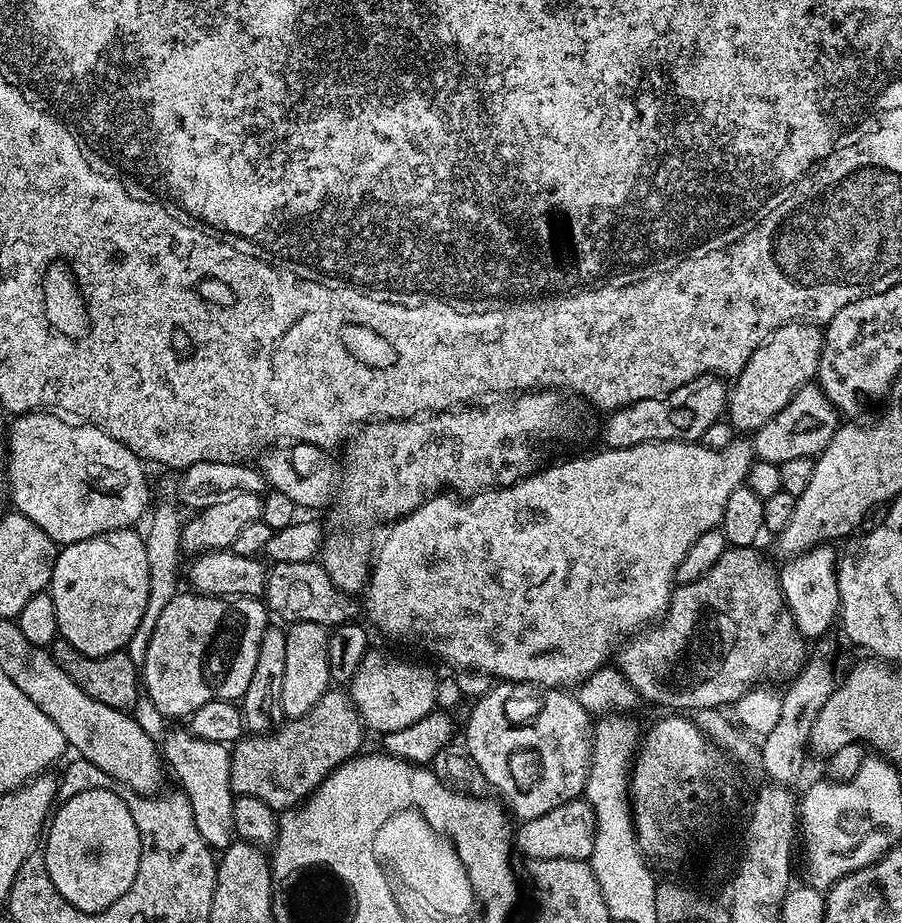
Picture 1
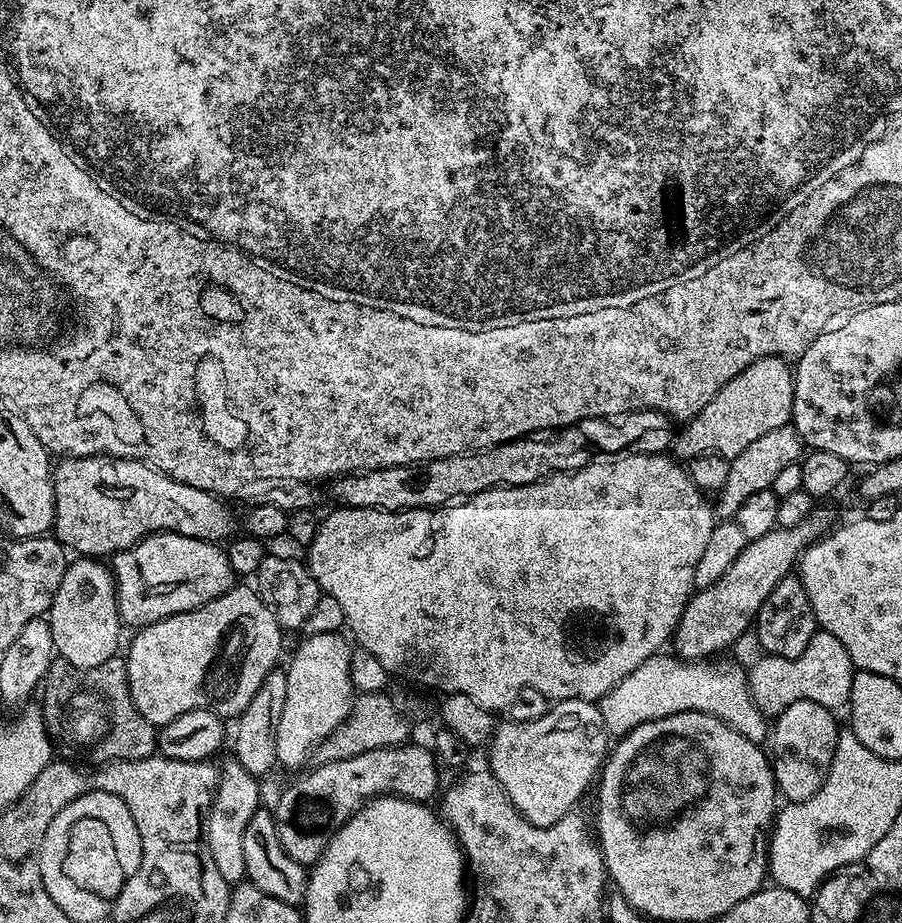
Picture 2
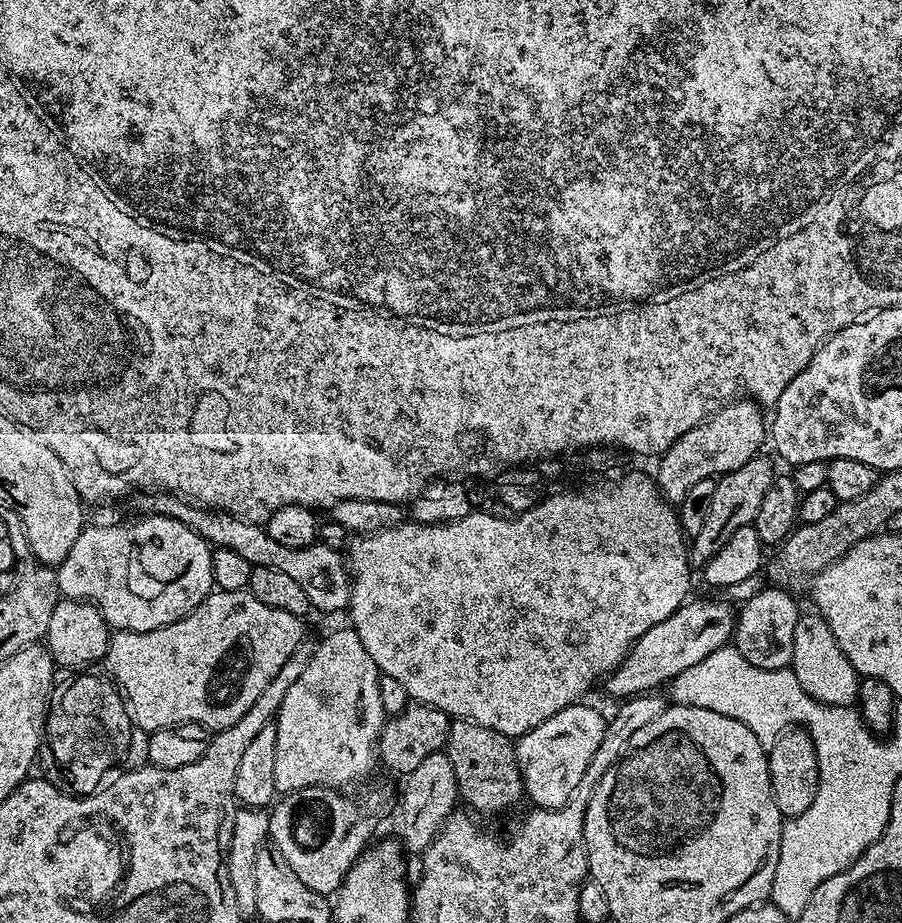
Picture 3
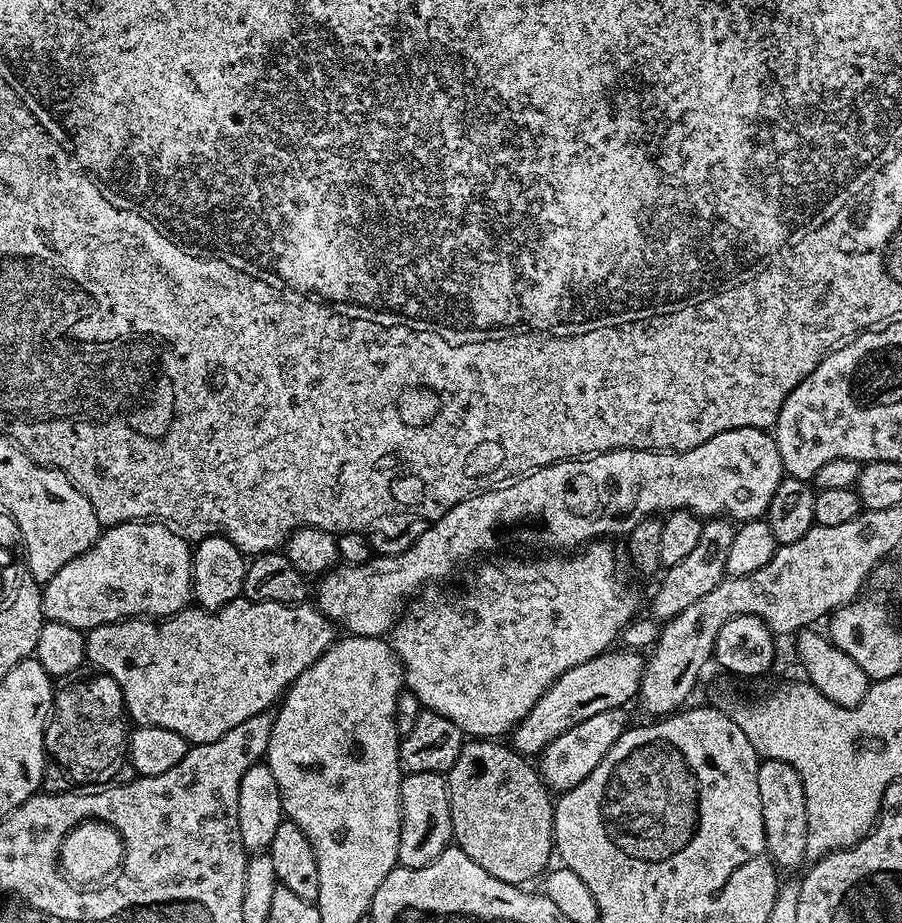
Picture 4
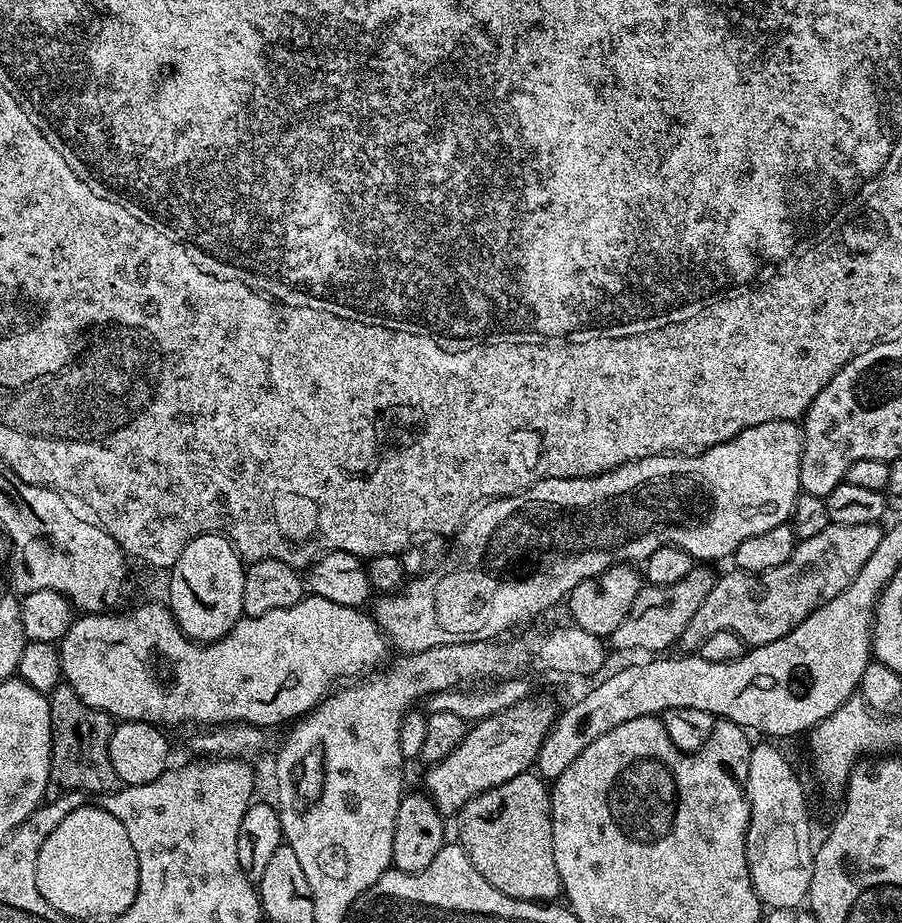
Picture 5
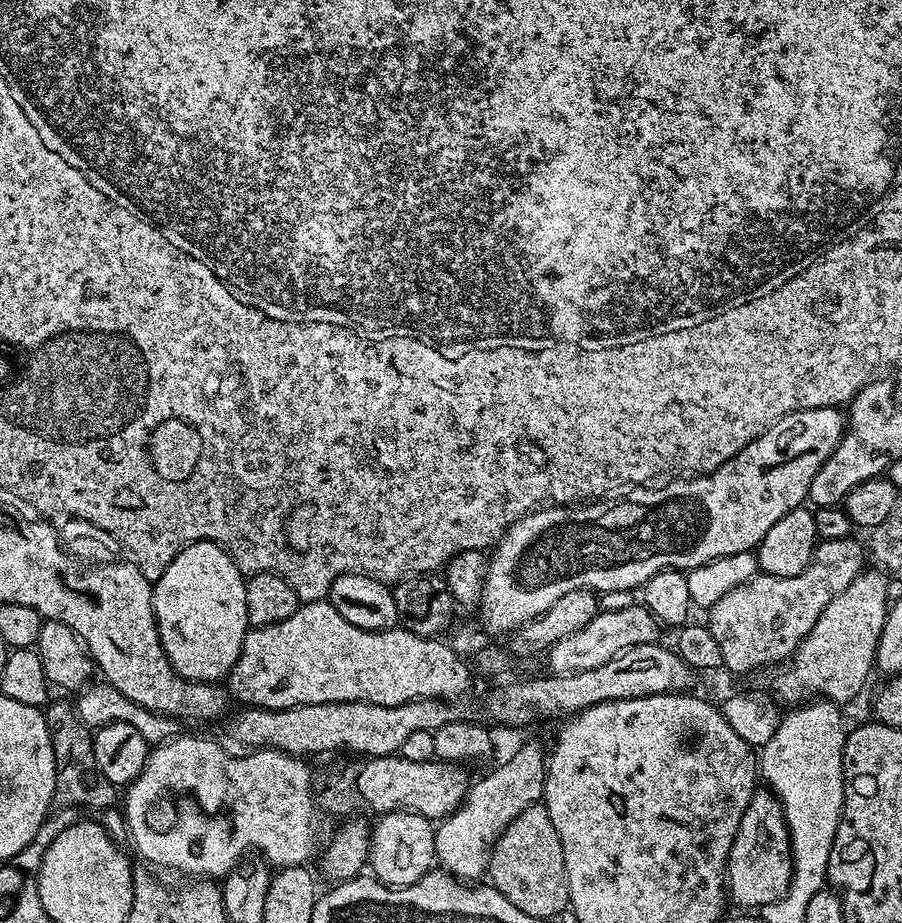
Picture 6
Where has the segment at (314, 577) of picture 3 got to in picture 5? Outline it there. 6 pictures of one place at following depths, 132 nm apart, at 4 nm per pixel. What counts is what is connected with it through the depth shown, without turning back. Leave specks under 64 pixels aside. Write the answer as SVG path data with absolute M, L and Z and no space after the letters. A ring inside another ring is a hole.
M771 420L770 422L762 422L758 426L750 426L746 430L738 432L734 438L713 448L707 448L705 452L699 452L697 456L681 456L679 454L651 456L641 460L631 460L597 476L550 478L530 485L523 492L517 492L515 496L497 496L481 503L465 519L455 535L451 537L452 549L449 550L448 557L433 572L428 570L409 579L403 585L402 590L395 594L381 595L380 601L376 605L374 605L375 603L371 605L370 615L376 625L382 629L385 637L395 647L396 644L400 647L401 653L411 654L447 644L469 644L479 640L496 640L502 637L500 635L507 628L512 628L515 624L524 624L527 620L542 615L547 608L554 607L559 600L561 603L568 593L574 590L574 586L578 586L578 582L582 582L586 578L594 578L616 564L635 565L637 562L648 560L650 554L654 554L654 550L667 544L686 550L686 554L690 554L693 561L696 562L712 562L708 560L724 560L727 556L728 559L735 557L737 546L741 542L746 542L746 538L754 538L754 534L762 534L765 530L774 530L774 526L782 526L791 521L794 502L801 494L800 463L802 462L803 449L804 438L799 423L790 420Z

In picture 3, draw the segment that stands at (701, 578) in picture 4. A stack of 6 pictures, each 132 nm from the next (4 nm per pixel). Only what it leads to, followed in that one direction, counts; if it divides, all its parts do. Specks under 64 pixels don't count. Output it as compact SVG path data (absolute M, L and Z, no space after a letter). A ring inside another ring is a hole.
M758 454L750 462L746 462L746 466L738 466L738 470L728 472L716 480L714 498L706 522L702 525L702 531L690 540L690 560L693 565L702 566L710 558L714 558L714 554L718 554L722 546L726 546L730 534L742 530L742 526L755 525L758 506L766 490L770 490L773 479L771 462L764 454Z

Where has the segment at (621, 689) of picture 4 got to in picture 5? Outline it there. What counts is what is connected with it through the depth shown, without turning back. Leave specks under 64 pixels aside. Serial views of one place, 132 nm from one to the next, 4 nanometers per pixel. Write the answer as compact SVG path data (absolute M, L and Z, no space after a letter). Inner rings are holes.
M529 698L502 710L485 720L477 720L469 727L462 742L442 762L431 765L424 776L423 791L433 806L445 818L455 817L470 802L472 796L502 786L510 778L529 771L535 765L538 750L558 715L548 700Z

